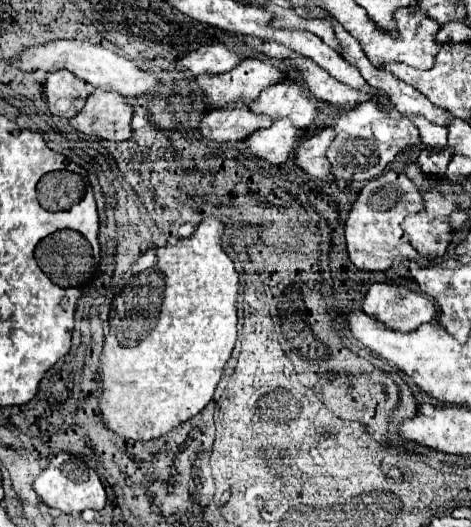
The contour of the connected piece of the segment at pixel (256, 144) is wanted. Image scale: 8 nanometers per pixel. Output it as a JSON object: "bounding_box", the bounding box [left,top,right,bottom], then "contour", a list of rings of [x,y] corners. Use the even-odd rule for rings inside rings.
{"bounding_box":[246,118,304,164],"contour":[[[280,118],[270,128],[262,128],[250,134],[246,142],[254,156],[264,158],[270,164],[284,164],[300,142],[302,134],[304,130],[294,128],[290,118]]]}

